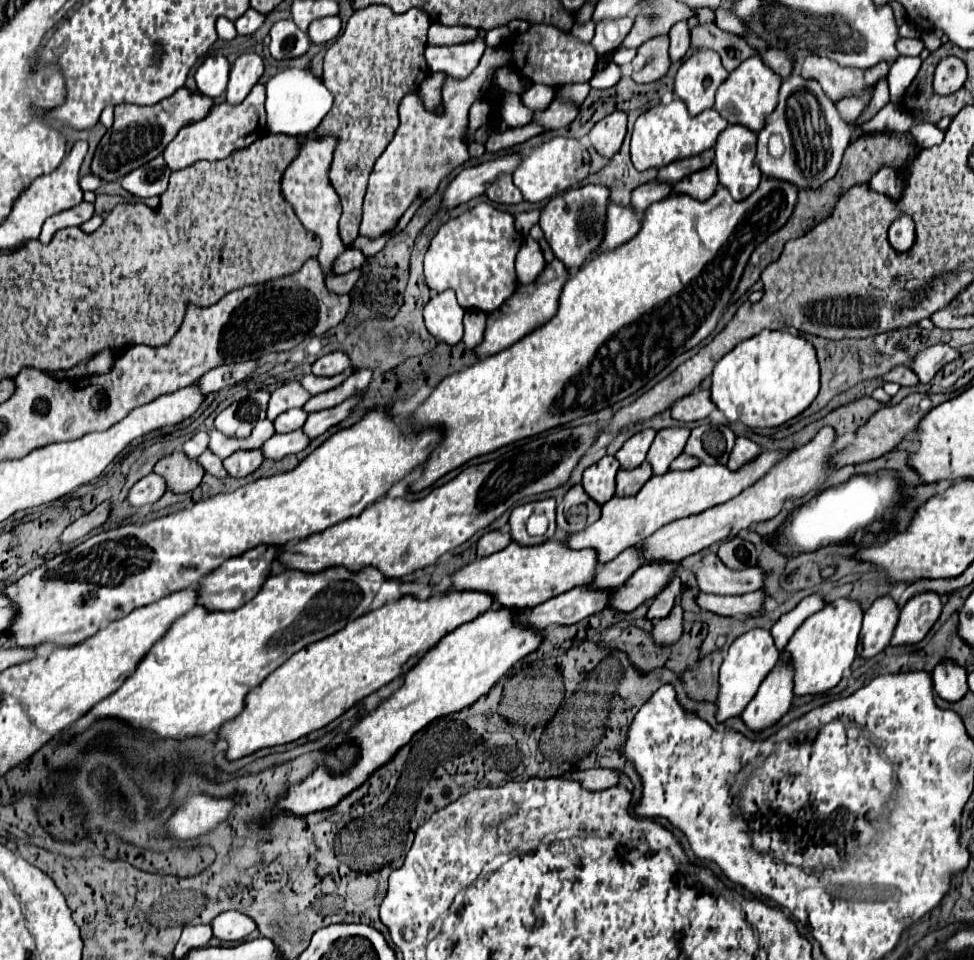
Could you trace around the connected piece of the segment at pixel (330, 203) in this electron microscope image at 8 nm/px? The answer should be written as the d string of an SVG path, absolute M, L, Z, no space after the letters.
M336 137L306 139L300 149L300 155L292 161L292 165L284 173L282 193L284 193L286 201L294 207L302 225L308 225L308 219L338 217L340 215L340 199L336 197L336 191L328 181L328 169L332 163L334 147L336 147Z

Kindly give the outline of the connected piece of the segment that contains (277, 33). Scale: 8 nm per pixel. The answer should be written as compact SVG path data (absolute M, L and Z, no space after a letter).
M278 21L270 29L270 55L274 59L294 59L302 57L310 47L308 33L300 31L294 21Z

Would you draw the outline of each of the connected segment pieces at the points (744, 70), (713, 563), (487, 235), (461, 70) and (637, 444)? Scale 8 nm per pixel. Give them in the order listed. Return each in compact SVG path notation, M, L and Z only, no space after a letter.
M758 57L746 59L736 71L730 73L730 77L720 85L716 91L716 105L714 109L732 125L744 125L758 133L764 127L766 117L776 109L778 105L778 89L782 79L766 67Z
M706 551L698 569L694 569L700 591L718 595L742 595L758 591L764 583L764 573L758 567L734 571L728 569L716 553Z
M480 203L460 217L450 219L432 239L424 255L426 285L438 293L454 289L462 309L492 313L518 287L514 257L520 245L522 235L514 229L514 217L492 203Z
M480 35L476 41L466 45L454 45L454 47L427 45L424 56L430 72L442 72L452 77L466 77L474 71L485 49L484 35Z
M646 429L646 431L636 433L632 439L628 439L624 443L624 447L616 453L616 459L620 461L620 467L622 469L634 469L634 467L642 465L654 437L656 437L656 429Z

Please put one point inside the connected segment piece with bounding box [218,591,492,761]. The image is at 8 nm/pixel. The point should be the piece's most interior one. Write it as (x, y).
(314, 687)

